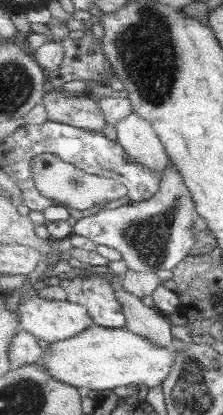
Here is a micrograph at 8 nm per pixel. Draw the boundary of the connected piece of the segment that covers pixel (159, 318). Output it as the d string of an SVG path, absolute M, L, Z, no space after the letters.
M109 270L105 277L113 285L118 300L122 303L126 315L126 327L159 347L172 348L175 338L171 333L172 324L166 314L161 313L155 307L149 308L143 305L141 298L129 294L122 285L123 274Z

